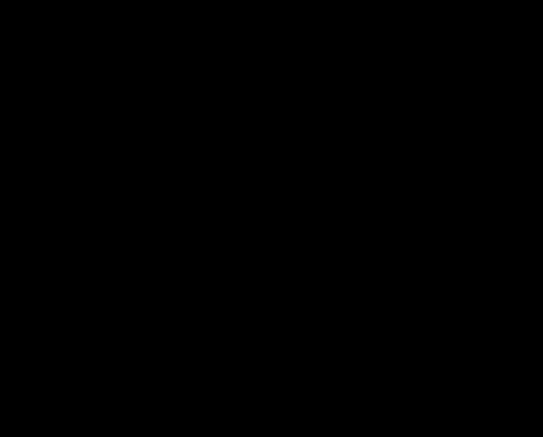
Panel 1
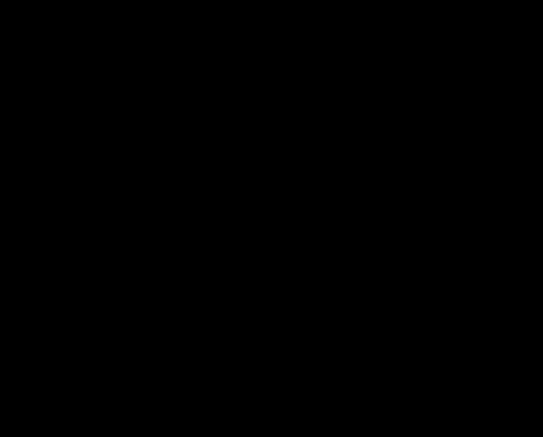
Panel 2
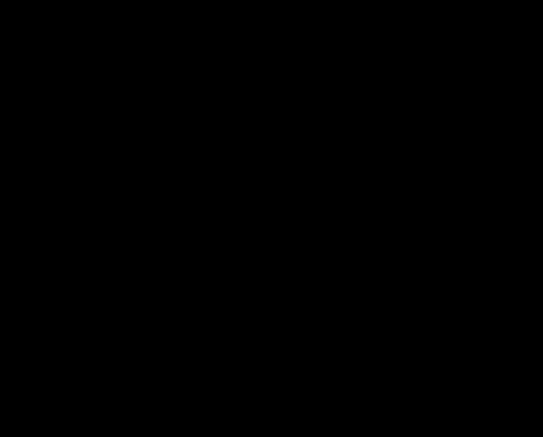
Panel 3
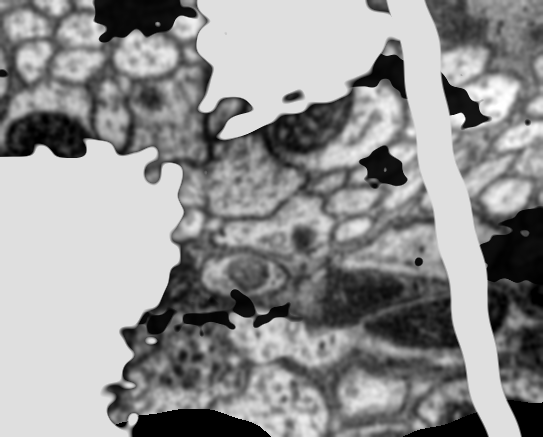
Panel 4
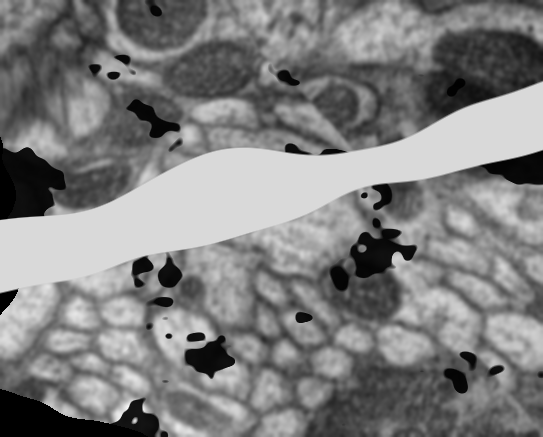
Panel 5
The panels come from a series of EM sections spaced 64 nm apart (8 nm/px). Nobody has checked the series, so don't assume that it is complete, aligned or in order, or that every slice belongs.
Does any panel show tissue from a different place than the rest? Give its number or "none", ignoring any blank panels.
none

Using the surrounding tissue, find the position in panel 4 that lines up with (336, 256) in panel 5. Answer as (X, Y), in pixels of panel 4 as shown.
(285, 154)

